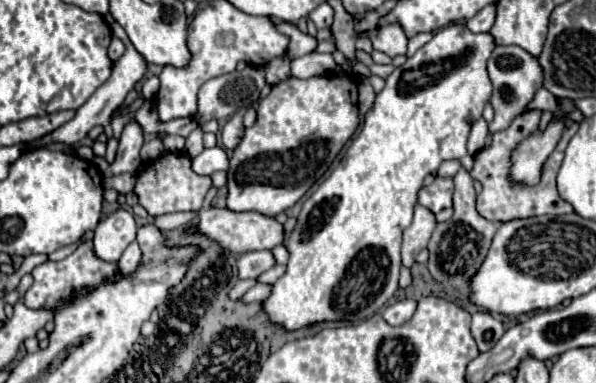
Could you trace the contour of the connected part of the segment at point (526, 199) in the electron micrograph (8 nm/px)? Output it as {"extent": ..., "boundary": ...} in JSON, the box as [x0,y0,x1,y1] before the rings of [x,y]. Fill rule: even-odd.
{"extent":[472,109,574,223],"boundary":[[[538,109],[526,111],[526,113],[518,115],[510,123],[508,129],[494,133],[492,135],[492,143],[488,147],[482,147],[474,155],[472,177],[482,183],[482,191],[478,193],[478,201],[476,201],[476,211],[484,219],[494,221],[494,223],[506,223],[506,221],[512,221],[512,219],[528,219],[528,217],[536,217],[536,215],[564,215],[564,213],[572,213],[574,211],[566,201],[560,199],[560,195],[556,191],[556,173],[558,173],[560,163],[564,159],[564,143],[558,149],[554,149],[550,153],[550,157],[544,161],[540,183],[536,183],[536,185],[522,185],[522,183],[514,183],[510,179],[512,151],[524,139],[528,139],[532,133],[536,133],[540,117],[542,117],[542,111],[538,111]]]}

